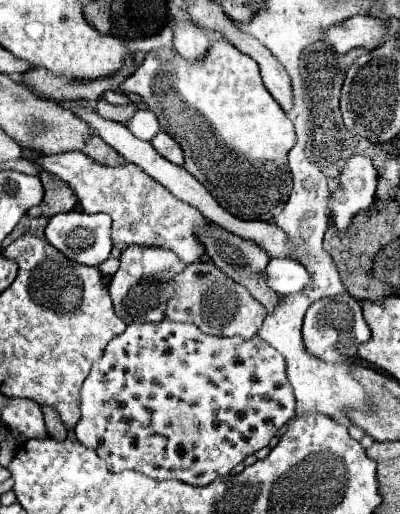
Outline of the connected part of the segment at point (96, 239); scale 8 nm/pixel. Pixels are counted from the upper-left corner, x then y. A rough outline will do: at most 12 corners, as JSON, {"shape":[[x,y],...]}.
{"shape":[[83,211],[49,219],[47,241],[99,267],[111,253],[111,217]]}

